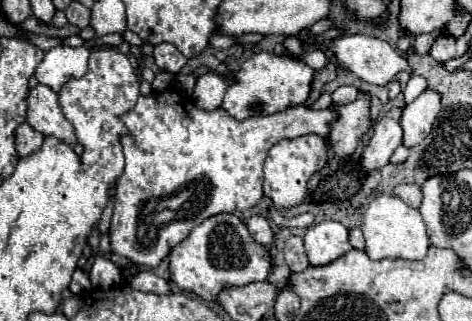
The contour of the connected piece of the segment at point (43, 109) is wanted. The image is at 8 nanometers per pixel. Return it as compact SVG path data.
M38 84L36 88L30 88L28 96L28 110L26 110L26 122L42 132L44 136L56 136L62 138L64 142L70 142L76 146L78 154L82 152L82 148L76 144L74 138L74 128L72 124L64 118L58 100L56 100L56 92L52 92L48 86Z

